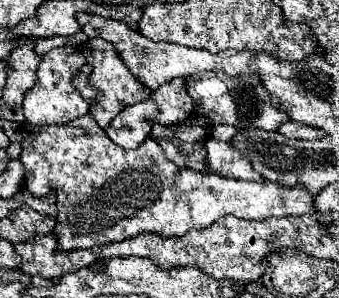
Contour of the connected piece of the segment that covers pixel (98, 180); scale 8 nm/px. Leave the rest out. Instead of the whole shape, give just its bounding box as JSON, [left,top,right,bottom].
[20,114,314,250]

